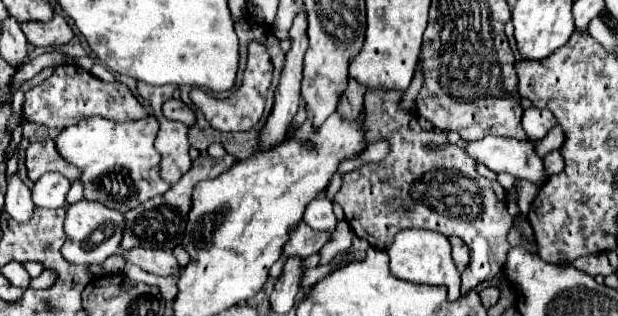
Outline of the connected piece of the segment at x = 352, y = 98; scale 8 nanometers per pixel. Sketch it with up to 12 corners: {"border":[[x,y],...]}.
{"border":[[350,79],[338,105],[344,121],[364,111],[366,89]]}

